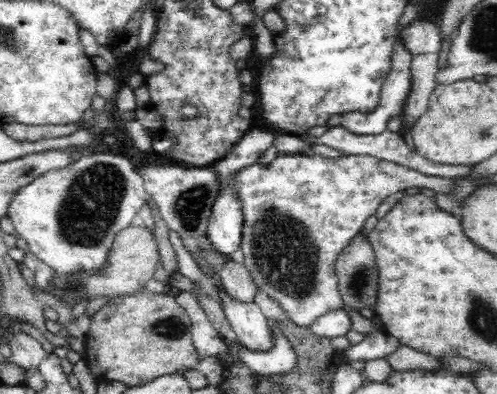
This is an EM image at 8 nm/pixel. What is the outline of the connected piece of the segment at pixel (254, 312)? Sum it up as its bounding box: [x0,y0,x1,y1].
[204,266,274,351]

